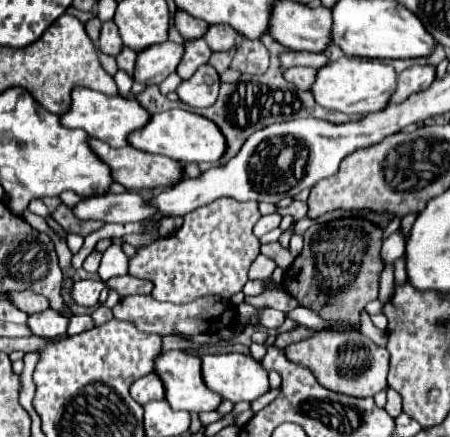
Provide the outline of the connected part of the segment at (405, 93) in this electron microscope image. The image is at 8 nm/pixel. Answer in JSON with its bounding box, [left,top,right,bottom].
[388,66,434,104]

